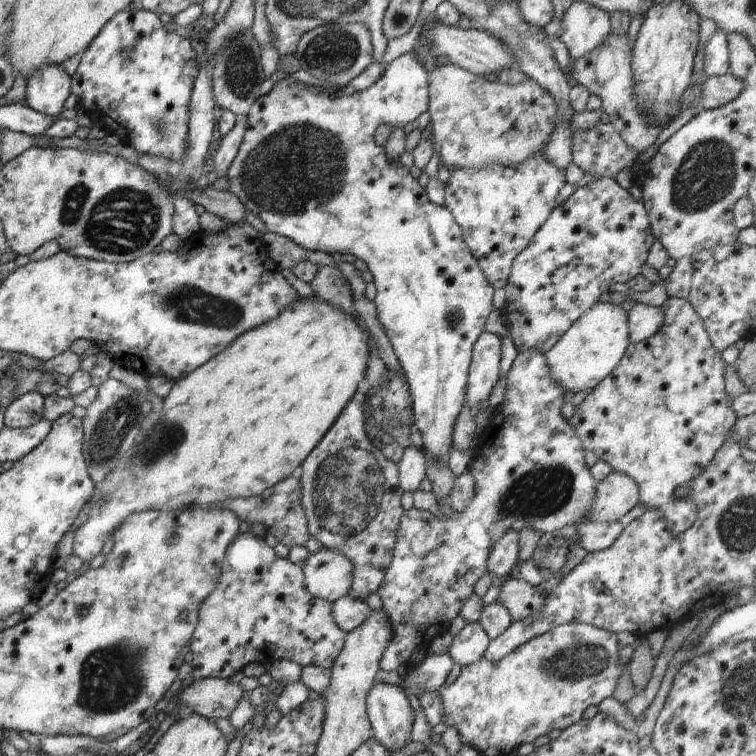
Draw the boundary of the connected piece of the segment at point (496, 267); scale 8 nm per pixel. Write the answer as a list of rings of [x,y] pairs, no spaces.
[[[544,152],[536,153],[516,166],[488,165],[481,169],[450,171],[450,177],[444,184],[445,207],[461,226],[463,241],[470,254],[479,262],[481,273],[495,289],[504,288],[514,259],[528,246],[536,231],[548,220],[557,205],[556,196],[566,183],[565,170],[560,170],[549,161]]]

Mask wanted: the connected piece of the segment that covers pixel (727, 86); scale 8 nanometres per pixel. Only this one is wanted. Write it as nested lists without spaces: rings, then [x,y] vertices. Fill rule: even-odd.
[[[729,72],[706,77],[701,86],[700,109],[717,109],[731,103],[745,87],[745,82]]]

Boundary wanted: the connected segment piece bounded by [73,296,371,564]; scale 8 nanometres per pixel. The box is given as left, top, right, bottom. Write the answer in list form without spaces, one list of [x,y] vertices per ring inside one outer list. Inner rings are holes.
[[[316,296],[312,298],[300,297],[282,310],[276,318],[243,332],[222,352],[214,355],[199,369],[174,381],[170,394],[163,400],[164,405],[160,412],[161,419],[154,427],[152,434],[149,434],[148,437],[144,436],[144,438],[140,436],[136,441],[133,453],[108,474],[104,482],[95,487],[94,493],[98,493],[99,498],[92,498],[88,502],[90,516],[88,521],[75,531],[73,554],[81,558],[84,564],[88,564],[102,552],[105,540],[111,536],[113,530],[117,529],[121,522],[132,513],[145,510],[168,512],[180,508],[190,508],[190,506],[216,505],[228,499],[247,499],[258,496],[277,482],[292,474],[297,474],[298,468],[306,460],[308,454],[318,446],[320,439],[330,430],[330,427],[336,422],[344,407],[358,390],[358,384],[364,380],[367,373],[369,351],[371,350],[368,336],[367,330],[363,329],[363,325],[359,325],[359,322],[351,314],[334,308]]]

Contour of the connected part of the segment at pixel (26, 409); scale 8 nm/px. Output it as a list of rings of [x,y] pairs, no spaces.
[[[36,390],[14,399],[5,410],[4,427],[23,429],[40,422],[44,403],[45,398]]]

